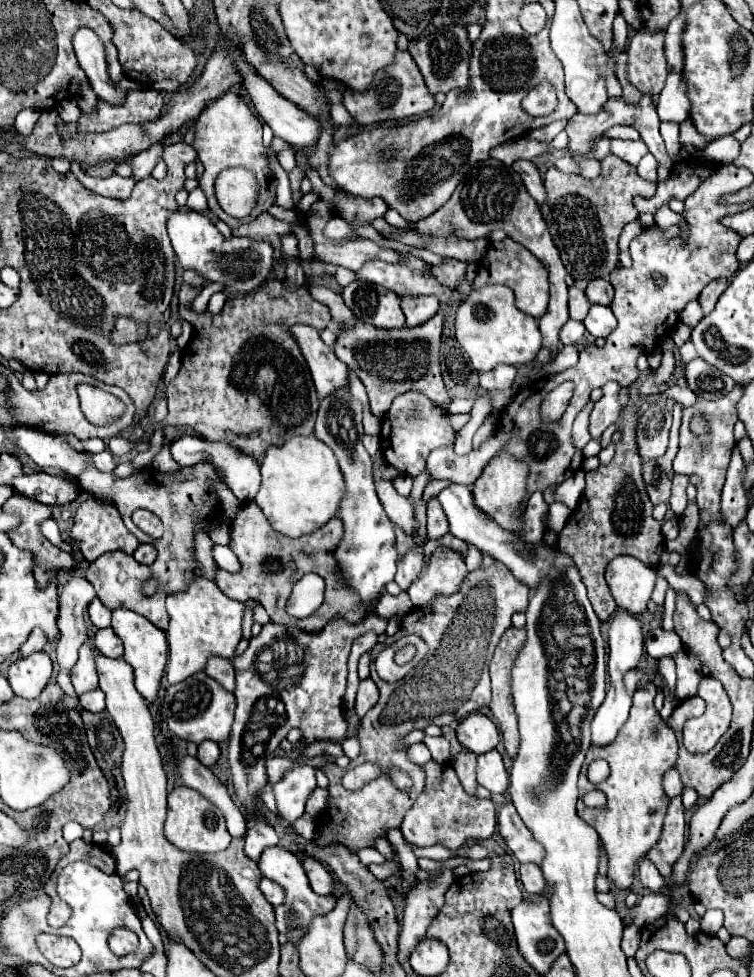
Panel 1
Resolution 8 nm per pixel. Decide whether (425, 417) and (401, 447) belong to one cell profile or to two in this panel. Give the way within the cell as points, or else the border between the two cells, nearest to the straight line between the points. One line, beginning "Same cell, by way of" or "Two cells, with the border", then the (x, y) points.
Same cell, by way of (422, 436)

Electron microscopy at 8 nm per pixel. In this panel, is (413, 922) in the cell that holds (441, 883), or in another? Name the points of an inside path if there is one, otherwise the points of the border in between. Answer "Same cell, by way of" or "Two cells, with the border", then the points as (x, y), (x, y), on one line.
Same cell, by way of (420, 901), (411, 919)

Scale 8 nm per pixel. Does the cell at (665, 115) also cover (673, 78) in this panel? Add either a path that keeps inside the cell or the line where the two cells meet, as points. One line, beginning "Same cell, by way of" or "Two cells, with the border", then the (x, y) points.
Same cell, by way of (673, 97)

